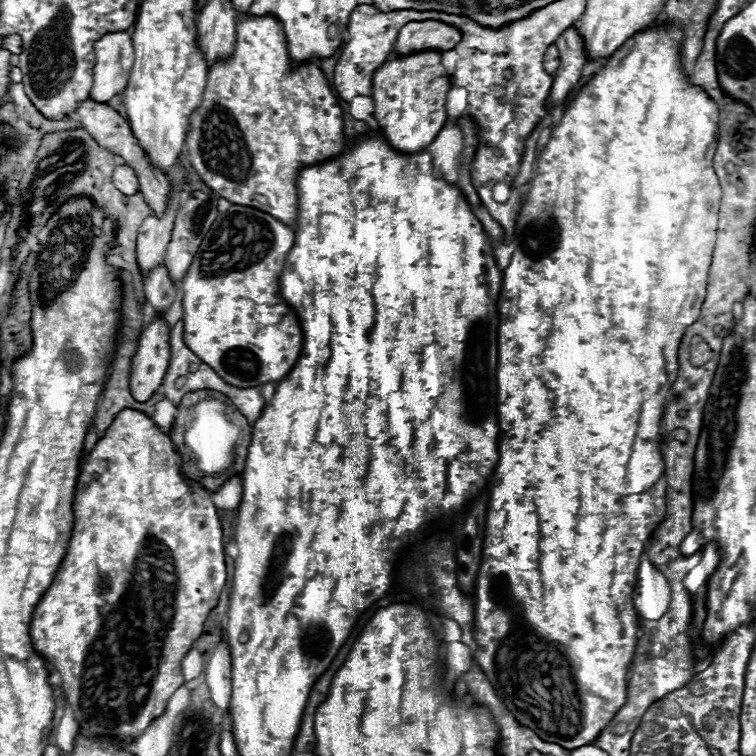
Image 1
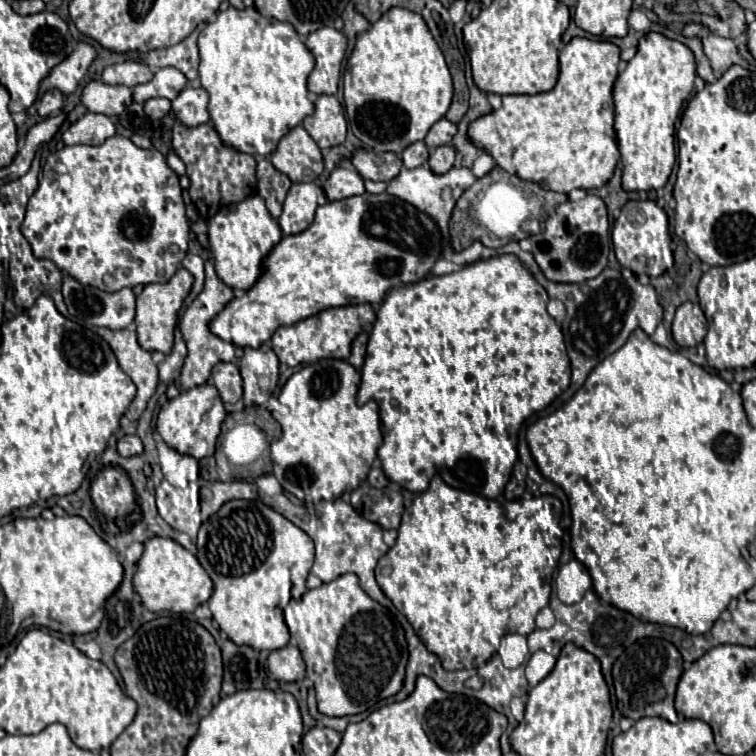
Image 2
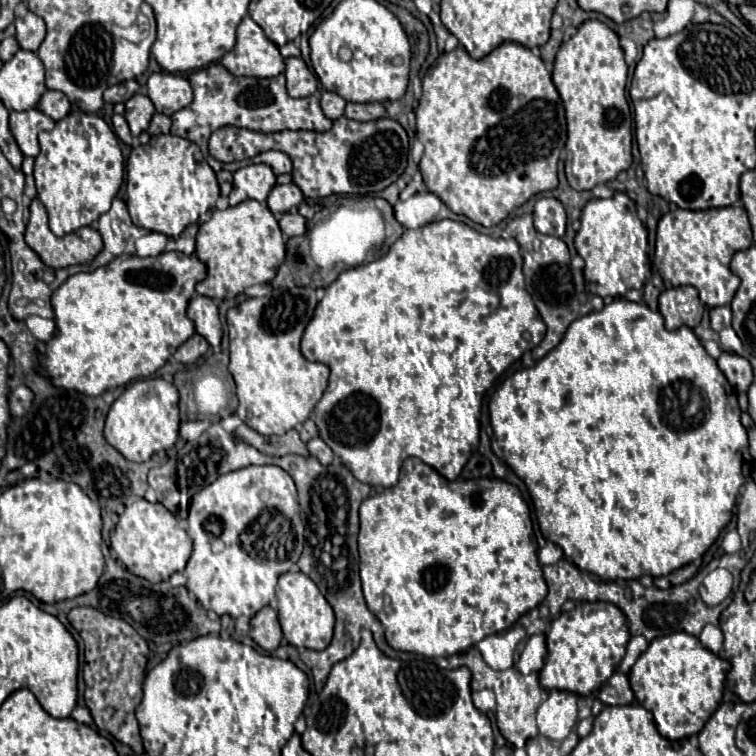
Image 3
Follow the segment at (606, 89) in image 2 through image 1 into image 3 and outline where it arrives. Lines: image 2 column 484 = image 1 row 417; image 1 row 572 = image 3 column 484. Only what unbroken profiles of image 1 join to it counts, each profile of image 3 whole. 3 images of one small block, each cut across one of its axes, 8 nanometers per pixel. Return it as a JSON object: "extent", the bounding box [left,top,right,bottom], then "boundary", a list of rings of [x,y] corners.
{"extent":[416,42,566,226],"boundary":[[[502,42],[498,48],[494,48],[490,54],[486,54],[480,60],[474,60],[462,46],[458,46],[452,52],[442,52],[438,56],[436,64],[428,70],[428,74],[424,76],[424,82],[422,82],[422,96],[420,96],[418,106],[416,106],[416,134],[418,134],[418,140],[424,146],[424,156],[420,160],[420,172],[422,172],[426,188],[430,192],[434,192],[454,214],[462,214],[476,224],[496,226],[500,220],[504,220],[508,214],[512,214],[518,206],[522,206],[532,196],[536,196],[540,192],[554,190],[558,186],[556,164],[558,164],[558,158],[560,158],[560,150],[566,144],[564,106],[562,106],[560,94],[558,94],[556,86],[552,84],[550,72],[546,70],[542,58],[532,54],[532,50],[528,50],[526,46],[520,46],[516,42]]]}

